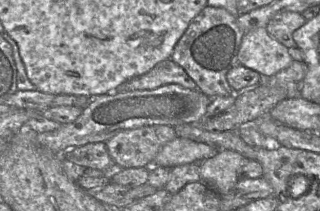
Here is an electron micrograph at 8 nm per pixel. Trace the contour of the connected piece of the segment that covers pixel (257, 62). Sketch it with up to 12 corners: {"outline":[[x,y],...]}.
{"outline":[[261,27],[244,33],[242,66],[264,79],[290,66],[293,53]]}

